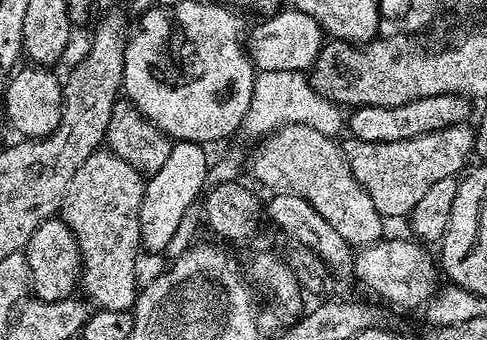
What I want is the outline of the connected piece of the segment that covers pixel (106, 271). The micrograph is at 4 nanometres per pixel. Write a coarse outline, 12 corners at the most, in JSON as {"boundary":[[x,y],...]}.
{"boundary":[[99,149],[60,218],[81,250],[80,290],[128,311],[139,286],[146,180]]}

